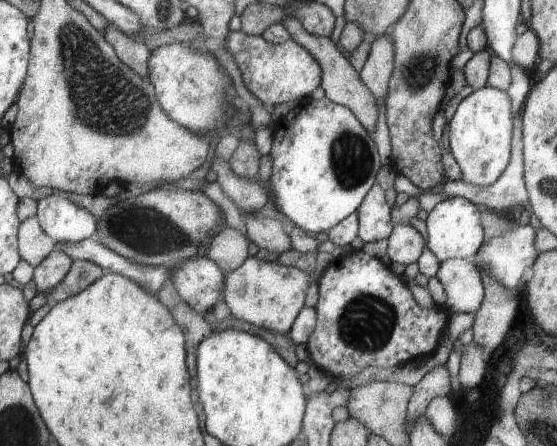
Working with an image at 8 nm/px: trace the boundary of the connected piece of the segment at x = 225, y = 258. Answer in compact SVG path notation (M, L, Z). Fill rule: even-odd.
M227 227L218 232L205 254L218 268L228 274L238 268L248 255L256 255L260 247L239 230Z

